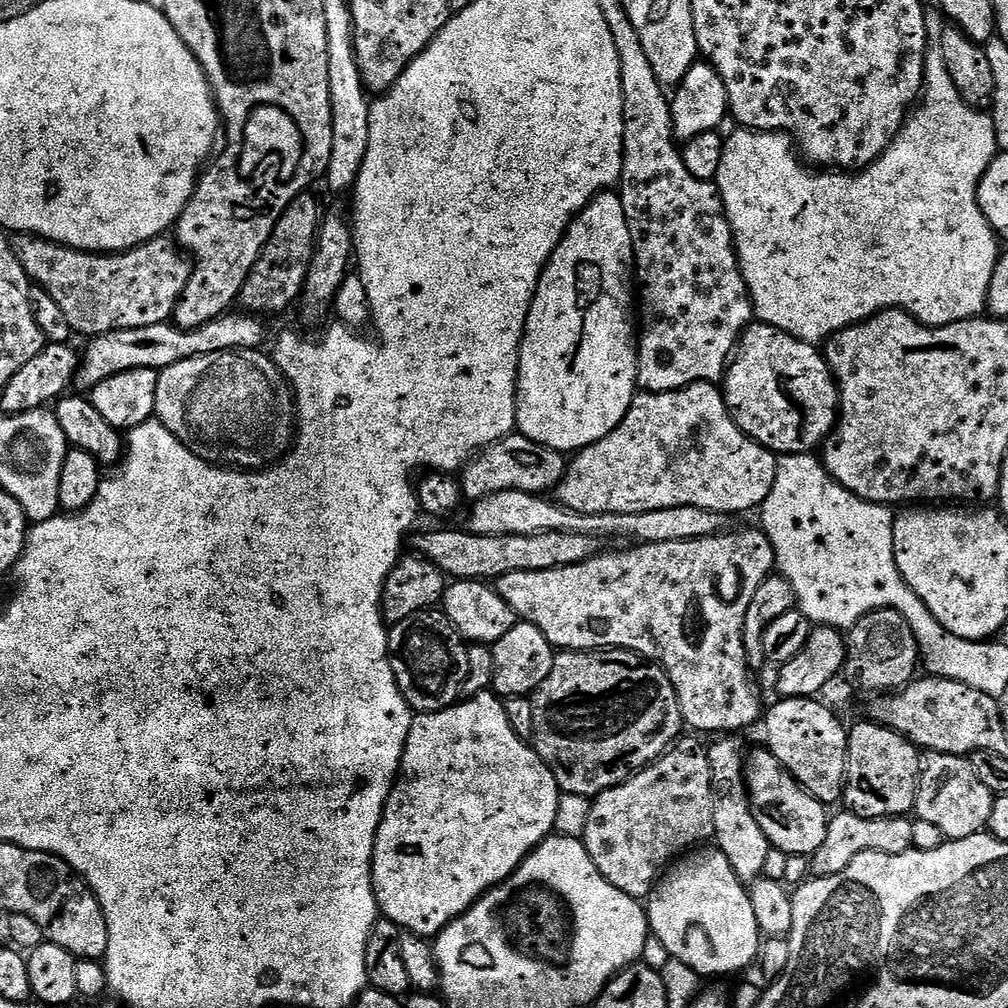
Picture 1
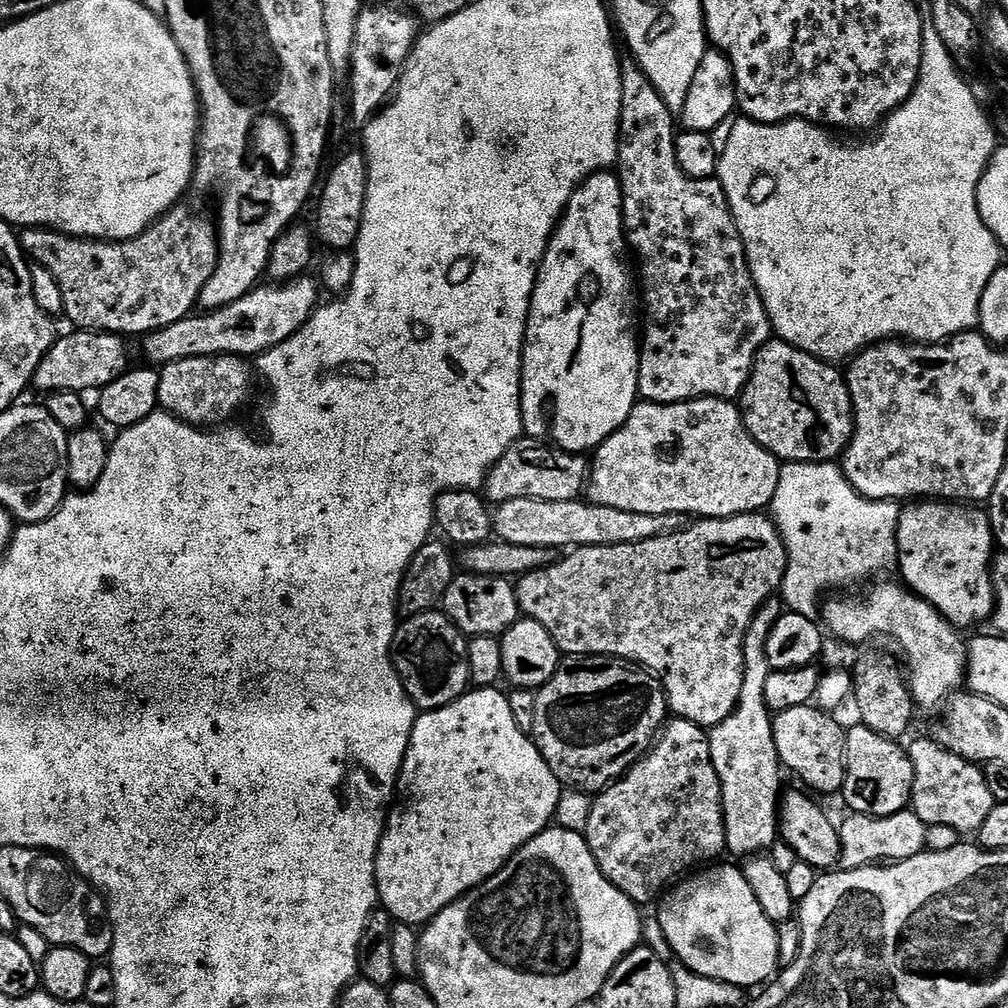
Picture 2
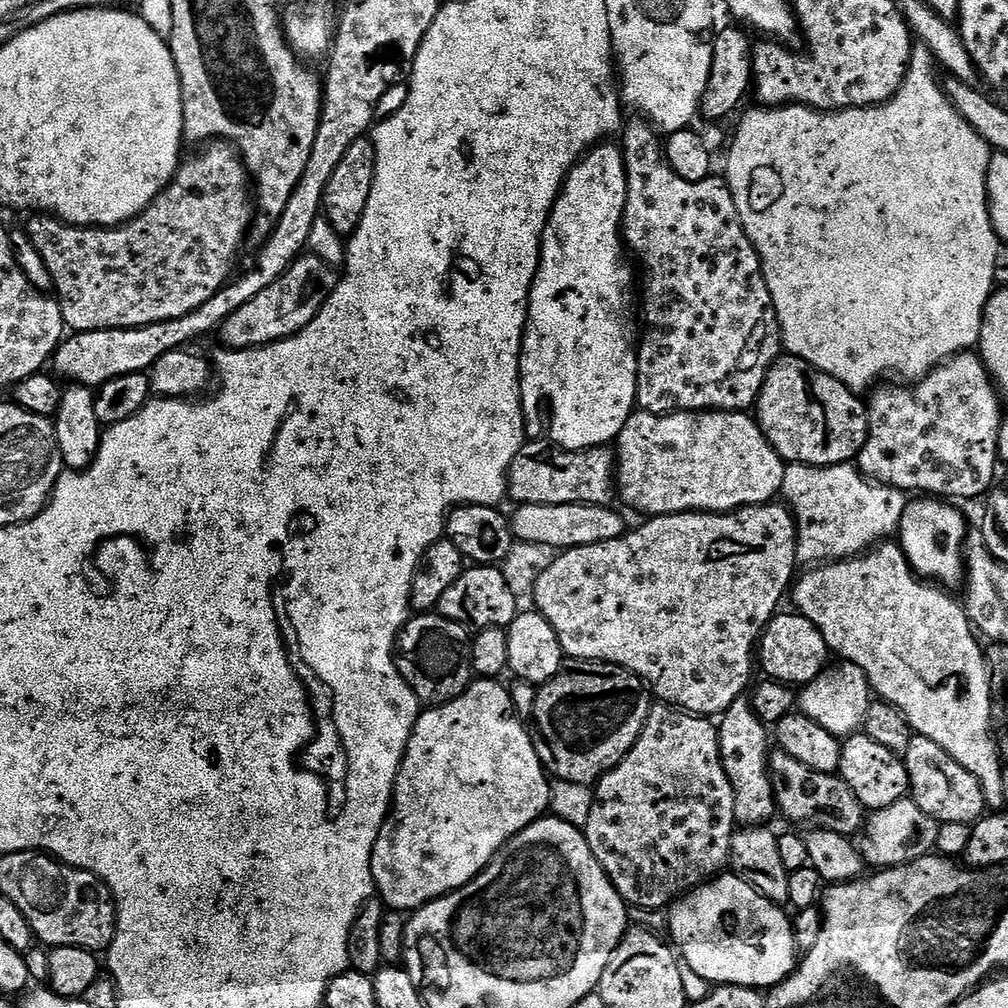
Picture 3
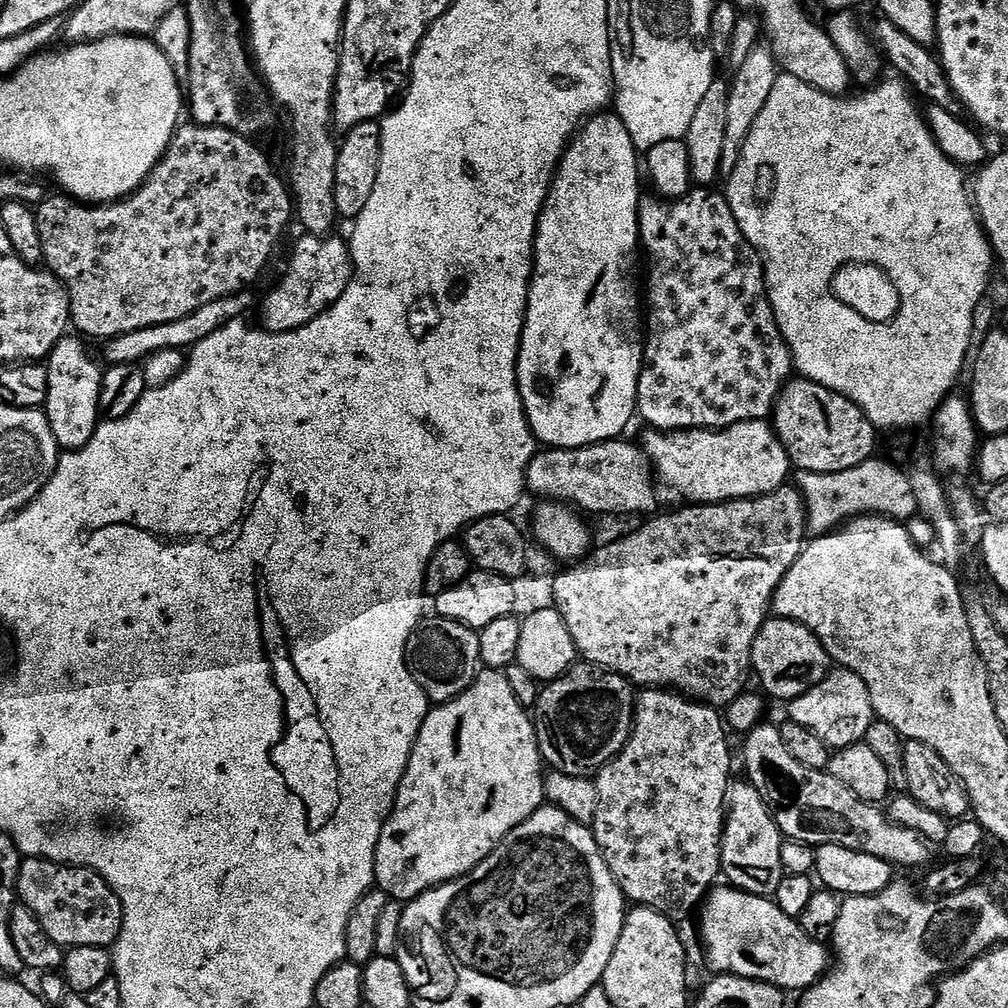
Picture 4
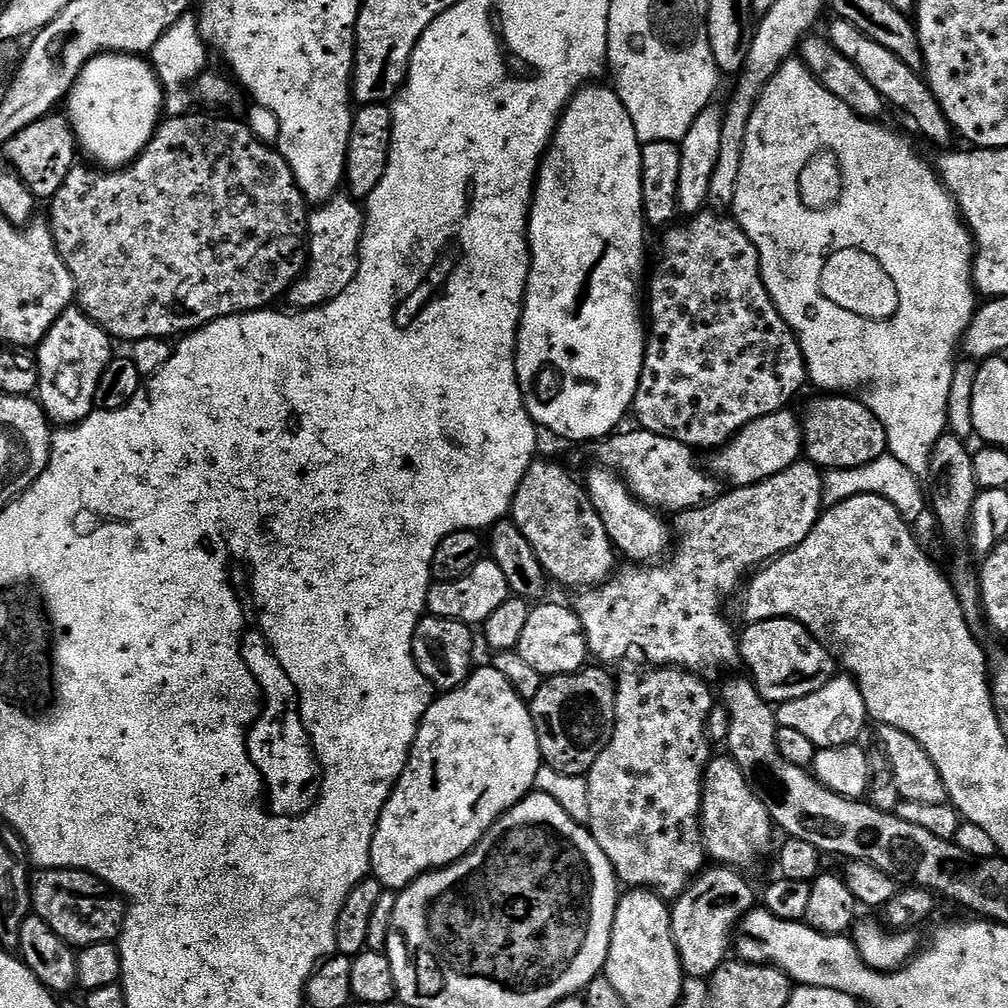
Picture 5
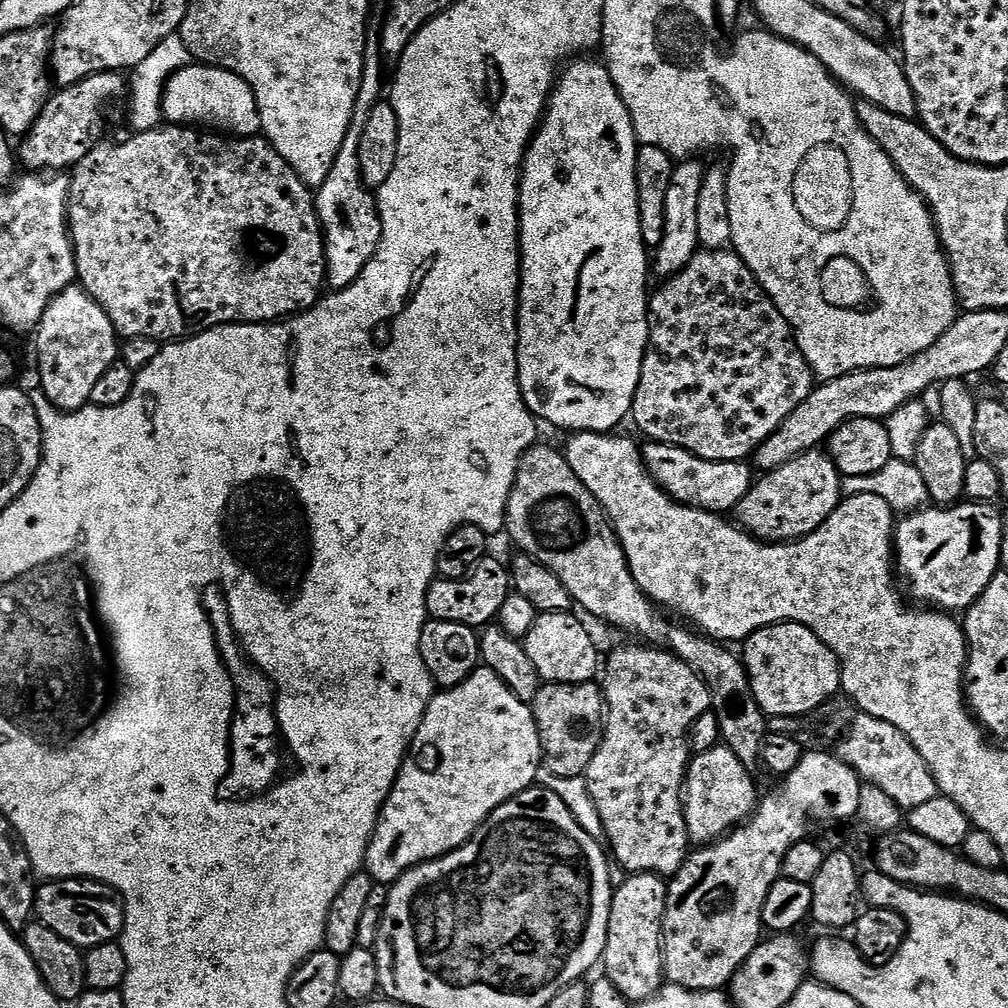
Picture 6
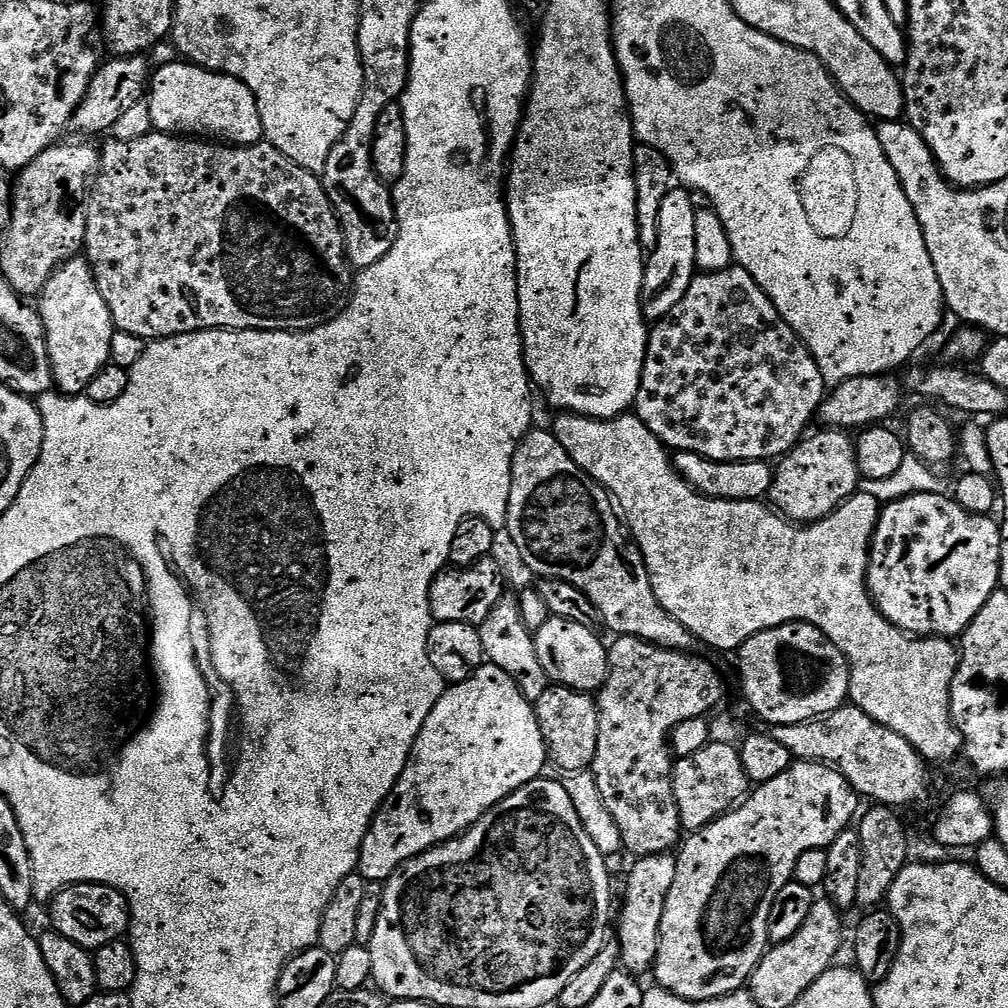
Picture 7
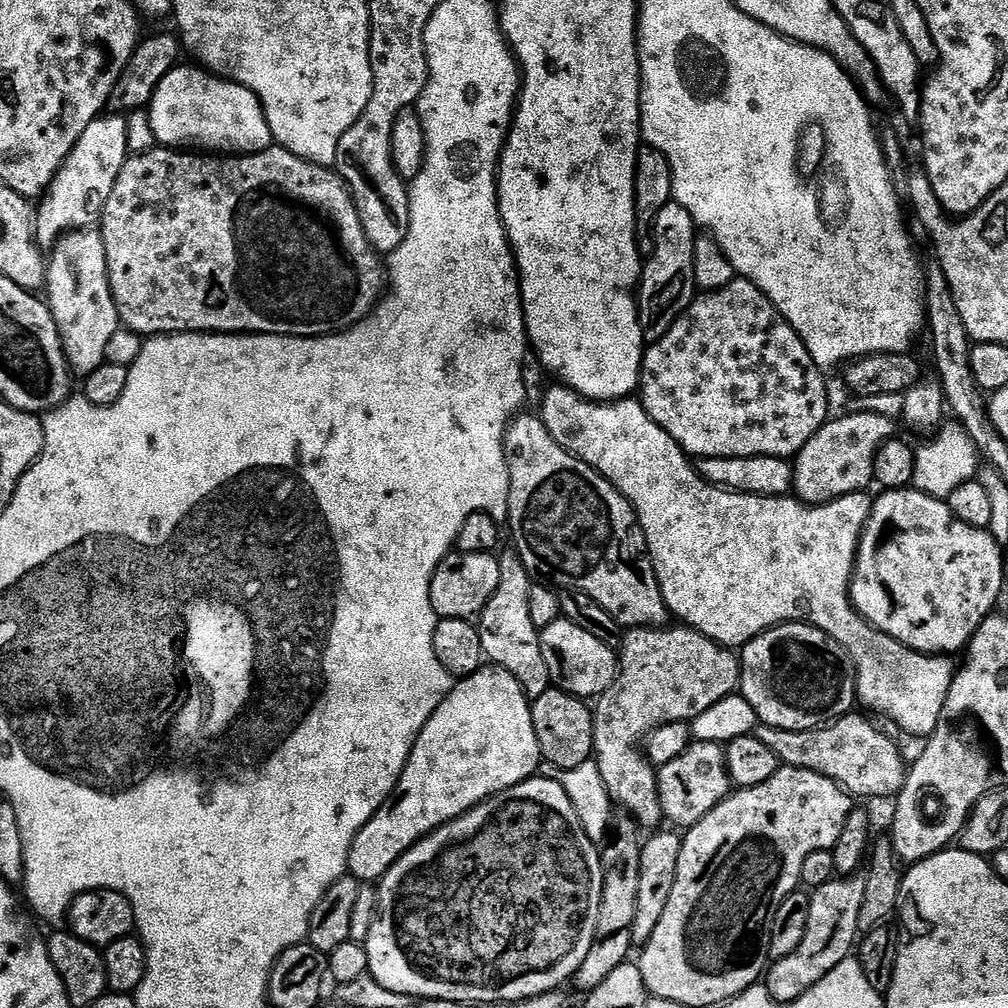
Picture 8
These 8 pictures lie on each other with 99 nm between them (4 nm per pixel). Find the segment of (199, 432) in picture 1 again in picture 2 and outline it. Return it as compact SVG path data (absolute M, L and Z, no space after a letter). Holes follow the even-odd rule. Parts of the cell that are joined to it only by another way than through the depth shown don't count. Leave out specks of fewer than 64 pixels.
M203 356L165 364L159 369L159 407L187 424L223 425L248 400L248 383L252 380L248 364L239 356Z

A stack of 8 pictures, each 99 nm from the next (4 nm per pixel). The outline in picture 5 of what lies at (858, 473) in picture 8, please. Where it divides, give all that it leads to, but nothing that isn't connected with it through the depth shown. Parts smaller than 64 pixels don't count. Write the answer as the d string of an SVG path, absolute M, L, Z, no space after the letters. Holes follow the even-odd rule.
M797 462L782 470L782 474L774 474L745 488L733 487L728 490L732 492L725 491L719 499L706 506L679 513L675 517L676 524L674 520L678 539L674 551L663 561L664 568L632 562L624 566L628 568L621 567L599 588L590 588L577 595L580 597L574 603L574 611L582 622L589 653L595 659L597 656L605 660L600 662L608 665L626 659L631 652L641 652L649 660L649 665L683 668L701 678L708 678L711 672L739 669L742 661L737 629L732 629L731 622L720 613L724 599L745 583L749 573L797 548L810 530L814 530L826 508L824 478L825 473L815 464Z

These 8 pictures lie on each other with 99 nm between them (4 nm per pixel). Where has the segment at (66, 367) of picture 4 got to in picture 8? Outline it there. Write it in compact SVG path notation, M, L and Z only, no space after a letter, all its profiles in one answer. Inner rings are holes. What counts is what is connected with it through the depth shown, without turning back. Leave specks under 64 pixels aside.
M96 230L66 232L56 241L46 264L46 303L58 326L68 367L83 378L106 362L106 345L121 328L120 315L110 290L106 250Z

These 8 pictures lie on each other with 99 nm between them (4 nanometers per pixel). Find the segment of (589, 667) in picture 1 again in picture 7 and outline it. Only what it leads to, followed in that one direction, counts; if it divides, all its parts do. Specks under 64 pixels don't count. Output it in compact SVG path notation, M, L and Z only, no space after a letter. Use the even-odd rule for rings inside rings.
M550 686L542 698L534 701L538 726L542 730L548 760L557 764L560 772L589 771L598 750L598 722L600 710L597 701L589 693L576 692L573 688Z

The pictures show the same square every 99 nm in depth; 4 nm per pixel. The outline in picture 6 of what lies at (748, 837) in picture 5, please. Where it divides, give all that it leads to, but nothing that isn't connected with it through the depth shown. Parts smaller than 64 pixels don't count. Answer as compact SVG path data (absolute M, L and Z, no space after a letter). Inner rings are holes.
M727 746L695 753L684 778L684 817L689 841L707 846L724 839L733 828L739 828L756 811L758 795L753 773Z

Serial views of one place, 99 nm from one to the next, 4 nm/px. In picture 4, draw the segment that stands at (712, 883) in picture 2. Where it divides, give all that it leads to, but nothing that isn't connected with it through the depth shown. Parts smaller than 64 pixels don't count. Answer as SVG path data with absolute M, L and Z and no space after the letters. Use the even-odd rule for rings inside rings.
M721 886L713 887L712 891L708 893L706 899L703 901L702 909L704 908L704 913L700 916L700 940L704 943L704 952L708 955L708 960L710 963L716 967L715 971L720 974L727 974L730 976L745 976L751 980L763 980L765 984L777 984L780 988L785 990L791 990L791 988L797 988L797 990L803 990L805 988L811 988L825 972L829 971L830 964L829 961L820 960L820 948L822 948L821 941L810 938L805 932L800 928L799 919L793 918L785 914L775 902L771 899L758 896L752 896L748 892L741 892L738 888L733 888L731 886Z

